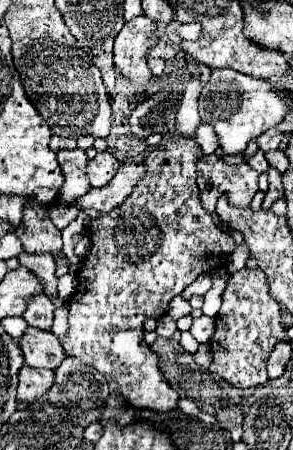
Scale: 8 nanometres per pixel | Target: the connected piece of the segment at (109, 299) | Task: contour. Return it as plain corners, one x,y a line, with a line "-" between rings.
186,137
154,147
148,153
144,161
148,173
136,185
132,195
114,211
100,213
90,221
90,255
86,255
82,269
78,269
78,287
68,301
70,331
64,341
66,355
78,357
82,363
98,369
106,377
110,391
124,395
134,407
160,413
178,409
178,395
158,369
158,357
142,341
142,323
150,317
166,315
168,303
176,295
180,295
192,281
196,281
198,275
210,273
214,267
218,267
220,261
226,265
230,253
236,247
234,239
222,233
212,221
212,215
206,213
200,205
200,193
196,185
196,163
200,157
204,157
204,153
198,143

